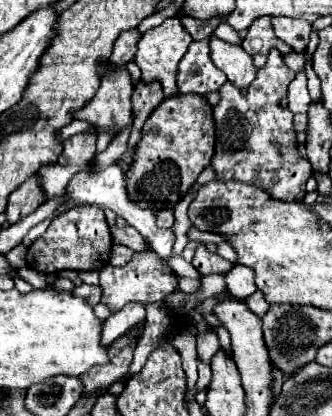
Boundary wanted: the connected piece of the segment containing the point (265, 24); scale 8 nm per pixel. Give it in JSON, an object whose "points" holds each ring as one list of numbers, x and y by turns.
{"points":[[261,16,259,20,255,20,251,24,251,28,247,30,247,36,243,38,243,50,247,54,269,54,271,48,277,48,281,54,291,52,291,48,279,40,271,28,271,20,269,16]]}

